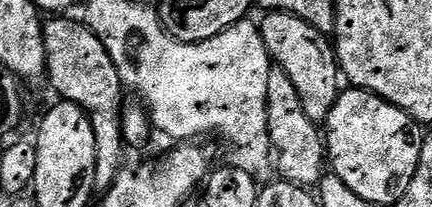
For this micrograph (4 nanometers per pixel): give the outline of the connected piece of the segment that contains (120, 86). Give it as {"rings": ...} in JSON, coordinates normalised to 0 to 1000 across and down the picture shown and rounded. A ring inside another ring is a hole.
{"rings":[[[120,77],[102,106],[102,208],[106,213],[106,290],[111,329],[106,343],[106,396],[120,411],[120,435],[132,459],[132,478],[169,493],[199,541],[208,580],[208,618],[218,618],[218,889],[225,923],[252,918],[264,889],[264,870],[278,845],[280,821],[292,797],[287,725],[292,691],[287,676],[287,623],[282,580],[287,575],[287,517],[292,507],[292,420],[282,382],[273,367],[273,329],[264,329],[264,290],[255,290],[255,251],[245,251],[245,213],[218,174],[218,155],[197,126],[192,101],[167,92],[167,77]]]}

